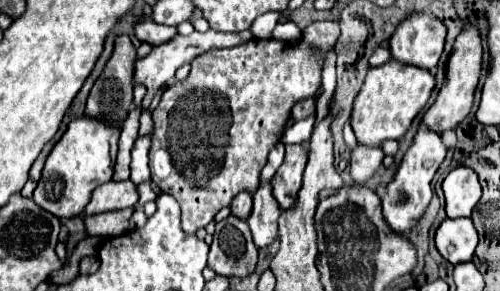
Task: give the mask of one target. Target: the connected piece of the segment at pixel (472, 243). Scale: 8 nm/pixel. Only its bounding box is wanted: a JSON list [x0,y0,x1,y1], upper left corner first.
[435,219,479,265]

